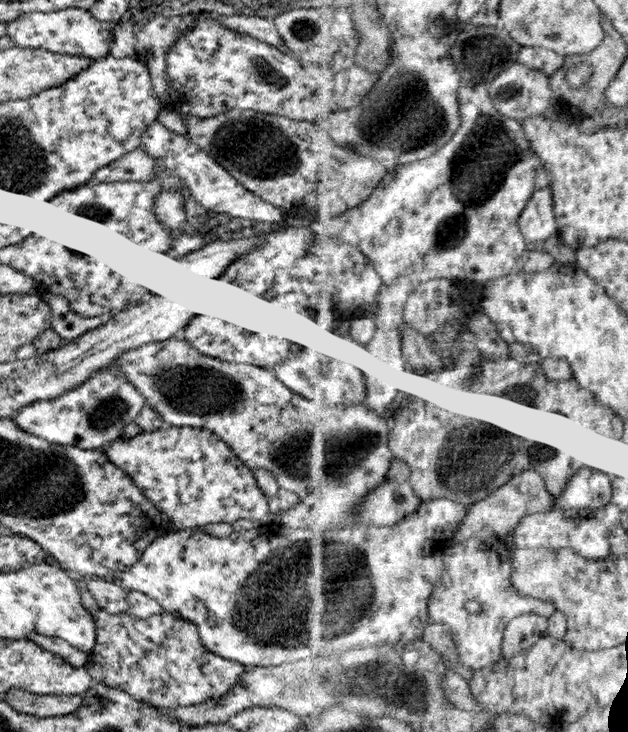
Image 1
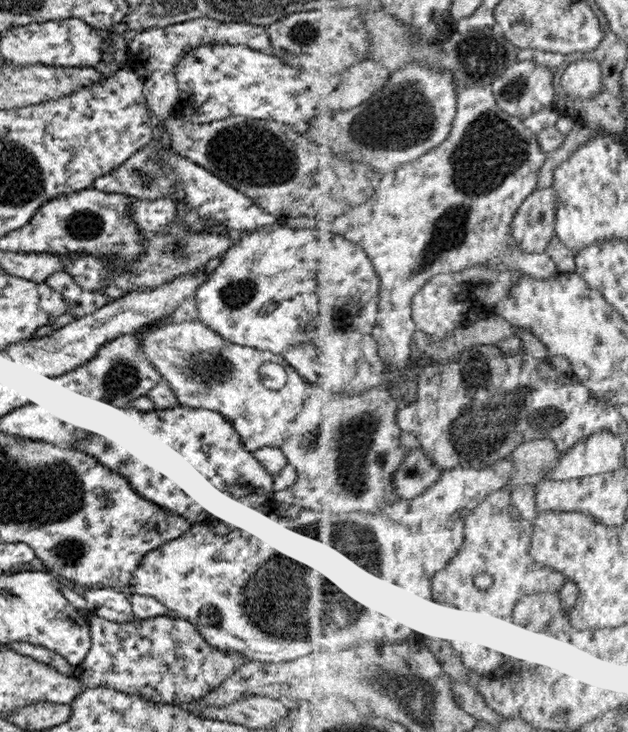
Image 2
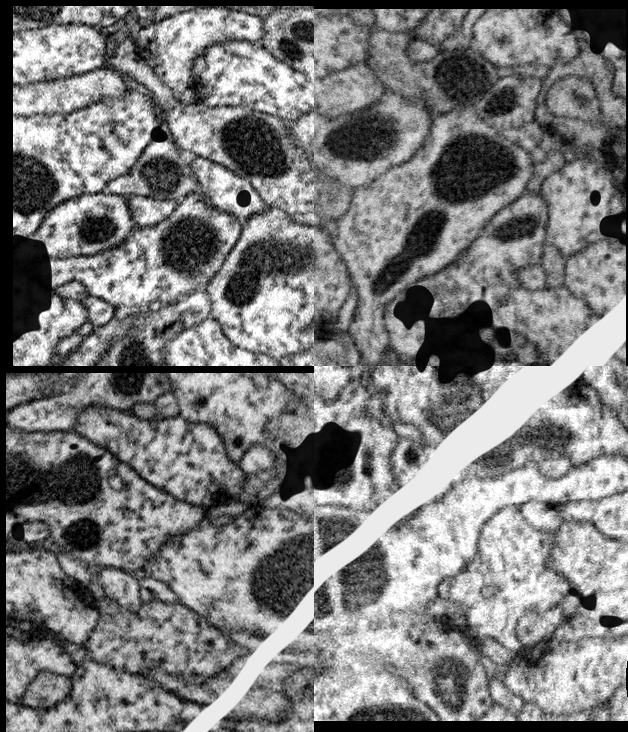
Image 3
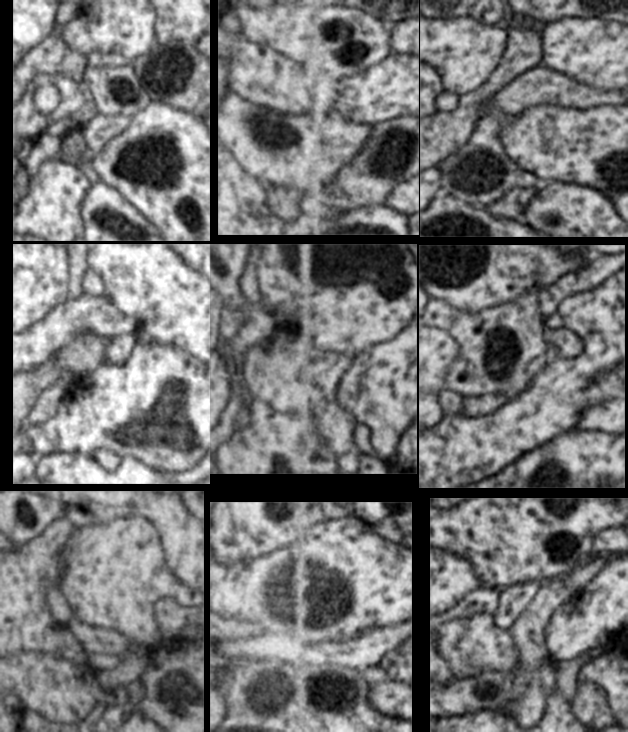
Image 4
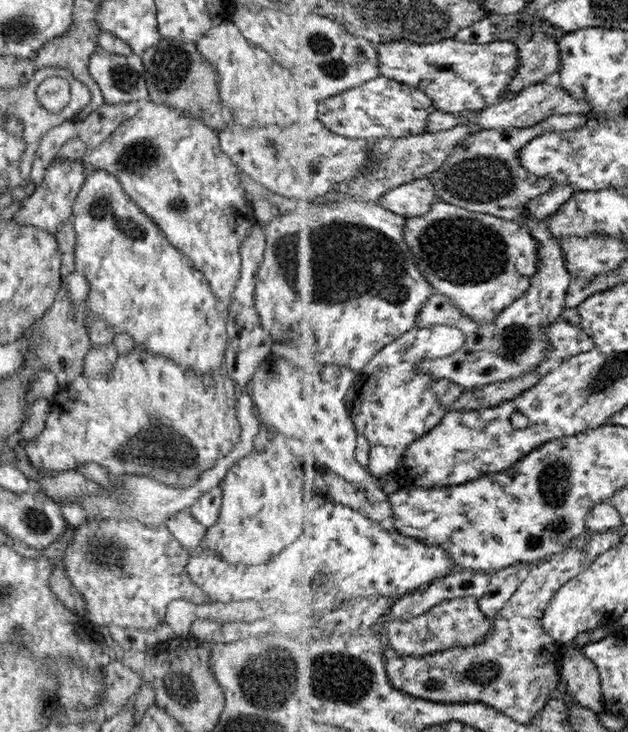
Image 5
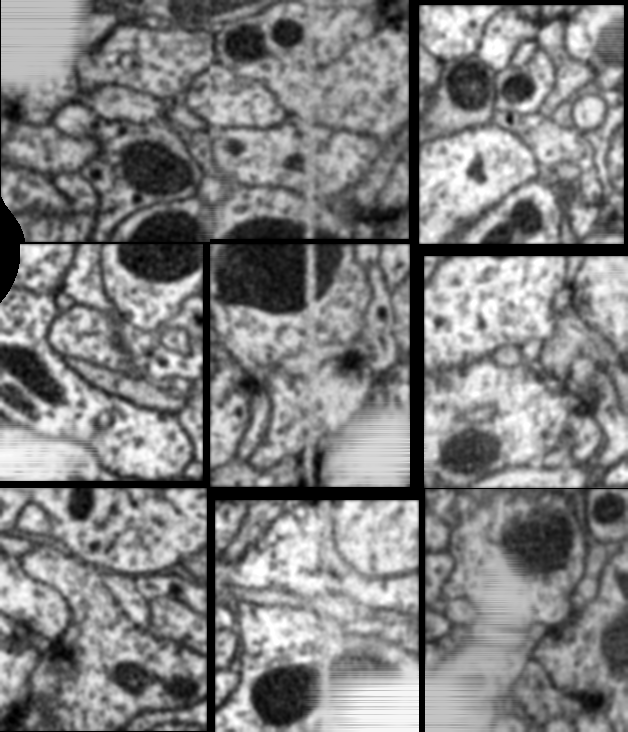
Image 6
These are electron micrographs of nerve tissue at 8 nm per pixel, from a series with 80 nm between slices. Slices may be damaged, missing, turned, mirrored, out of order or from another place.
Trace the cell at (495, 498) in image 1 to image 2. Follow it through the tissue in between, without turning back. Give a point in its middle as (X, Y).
(536, 458)

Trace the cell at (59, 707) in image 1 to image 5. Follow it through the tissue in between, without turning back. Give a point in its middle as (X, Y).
(583, 681)

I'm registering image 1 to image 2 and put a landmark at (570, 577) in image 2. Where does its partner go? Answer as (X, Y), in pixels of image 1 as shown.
(559, 604)

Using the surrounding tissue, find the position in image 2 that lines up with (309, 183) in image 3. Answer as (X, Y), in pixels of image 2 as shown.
(310, 185)

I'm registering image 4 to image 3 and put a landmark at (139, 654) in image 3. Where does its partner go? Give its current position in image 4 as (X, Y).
(497, 670)

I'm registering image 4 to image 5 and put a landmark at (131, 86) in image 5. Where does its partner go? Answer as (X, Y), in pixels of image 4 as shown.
(126, 94)

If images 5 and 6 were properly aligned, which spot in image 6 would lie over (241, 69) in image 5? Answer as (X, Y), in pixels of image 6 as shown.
(380, 71)

